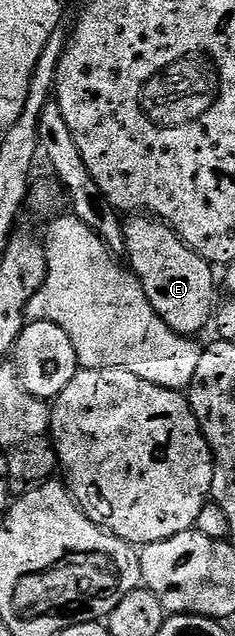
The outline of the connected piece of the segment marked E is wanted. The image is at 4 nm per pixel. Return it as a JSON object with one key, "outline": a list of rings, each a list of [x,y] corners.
{"outline":[[[133,215],[124,222],[125,252],[128,268],[141,280],[143,291],[157,314],[176,333],[197,335],[215,317],[213,301],[214,266],[199,256],[180,235],[152,215]]]}

